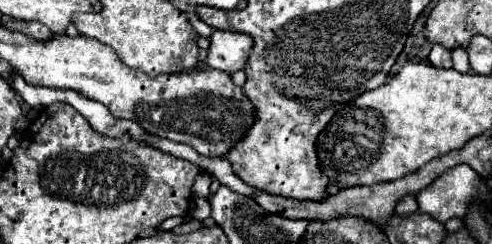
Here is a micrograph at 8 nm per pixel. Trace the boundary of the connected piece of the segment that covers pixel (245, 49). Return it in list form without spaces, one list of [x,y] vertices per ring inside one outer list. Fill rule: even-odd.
[[[215,31],[215,35],[211,35],[211,47],[209,47],[209,57],[205,61],[205,65],[201,65],[201,69],[205,67],[213,67],[219,71],[227,71],[227,73],[235,73],[239,69],[245,69],[249,55],[253,51],[253,39],[247,33],[235,33],[235,31]]]

